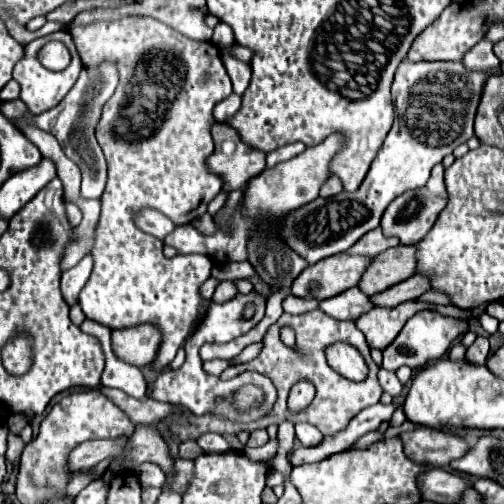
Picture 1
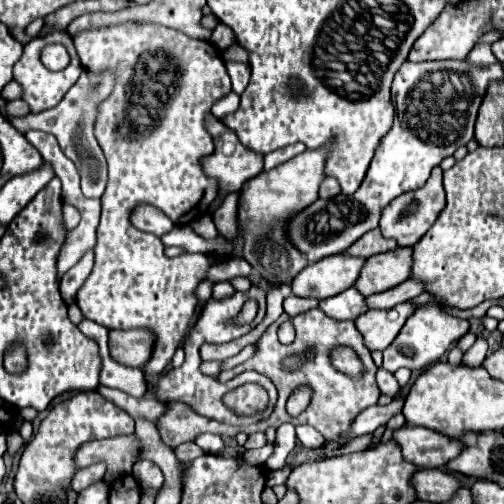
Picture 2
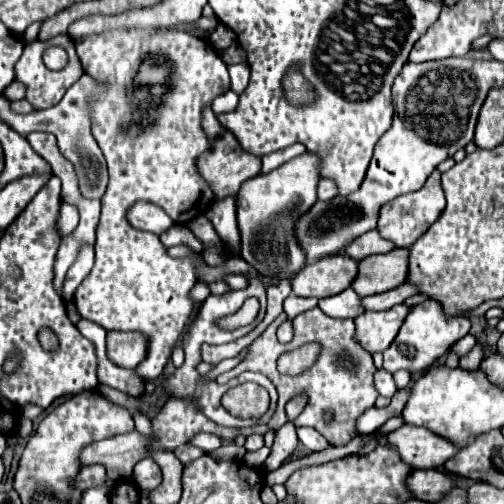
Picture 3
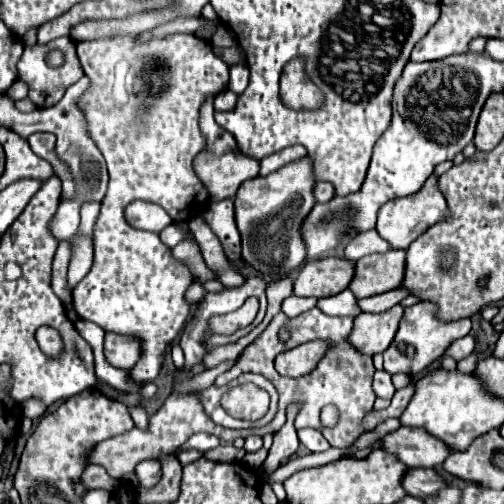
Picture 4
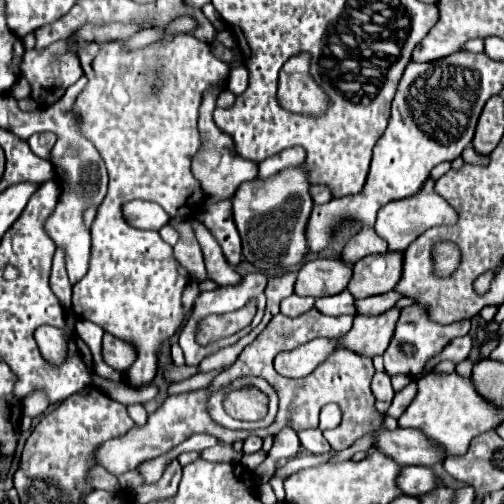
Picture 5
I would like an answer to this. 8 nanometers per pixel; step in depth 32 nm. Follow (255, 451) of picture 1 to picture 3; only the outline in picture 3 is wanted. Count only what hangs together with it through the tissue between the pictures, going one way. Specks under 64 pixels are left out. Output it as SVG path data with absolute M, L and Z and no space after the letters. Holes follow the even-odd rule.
M260 448L260 450L256 450L256 452L246 452L246 456L244 456L244 460L246 460L246 466L250 466L250 468L262 468L262 464L264 464L264 460L268 458L268 454L270 454L270 448Z

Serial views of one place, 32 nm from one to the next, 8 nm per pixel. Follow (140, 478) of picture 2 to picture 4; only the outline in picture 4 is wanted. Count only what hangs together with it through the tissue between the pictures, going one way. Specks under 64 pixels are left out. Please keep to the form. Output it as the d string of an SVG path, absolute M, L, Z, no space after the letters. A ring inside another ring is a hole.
M144 460L136 466L136 474L138 474L140 486L146 486L146 488L156 486L162 474L162 464L160 460Z

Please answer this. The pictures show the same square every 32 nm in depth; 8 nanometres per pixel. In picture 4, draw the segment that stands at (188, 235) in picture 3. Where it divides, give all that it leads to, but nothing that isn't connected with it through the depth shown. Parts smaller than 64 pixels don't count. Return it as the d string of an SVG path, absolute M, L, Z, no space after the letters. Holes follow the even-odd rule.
M170 224L170 226L166 226L166 228L160 232L160 238L162 238L164 244L176 246L180 240L184 240L184 232L182 232L180 228L176 228L174 224Z

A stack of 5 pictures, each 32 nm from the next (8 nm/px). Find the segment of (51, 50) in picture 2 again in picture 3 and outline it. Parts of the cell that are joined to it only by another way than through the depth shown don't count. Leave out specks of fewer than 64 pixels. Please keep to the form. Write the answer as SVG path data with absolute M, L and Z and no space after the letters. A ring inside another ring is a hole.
M58 46L56 48L48 48L46 62L48 62L48 66L52 70L60 70L64 66L64 62L66 62L66 52L62 48L58 48Z

